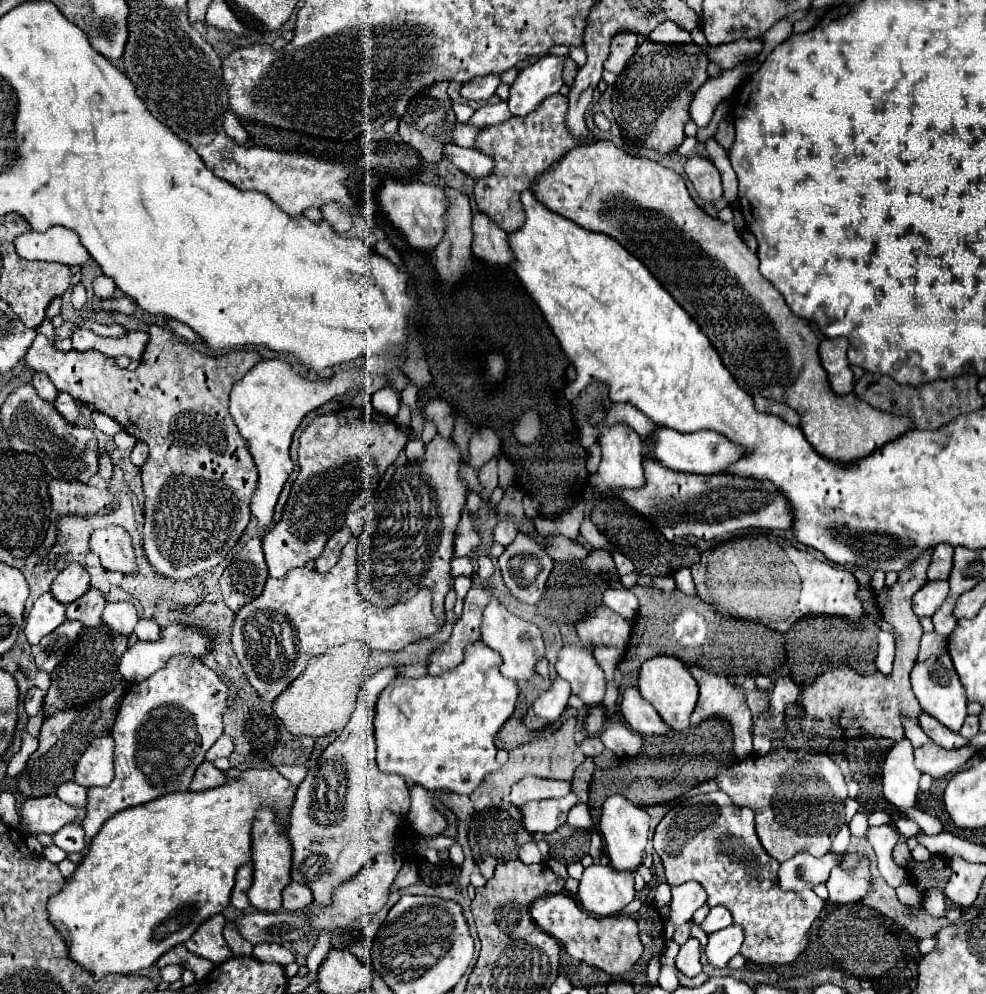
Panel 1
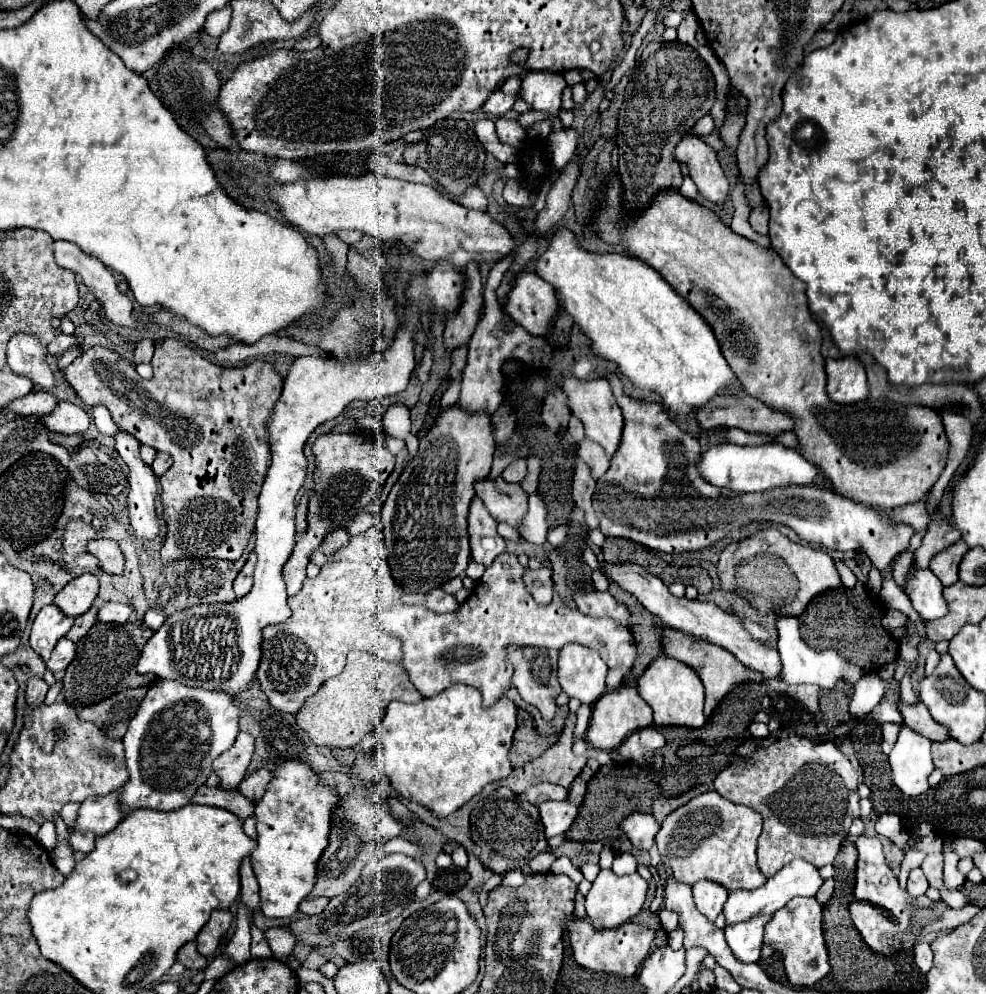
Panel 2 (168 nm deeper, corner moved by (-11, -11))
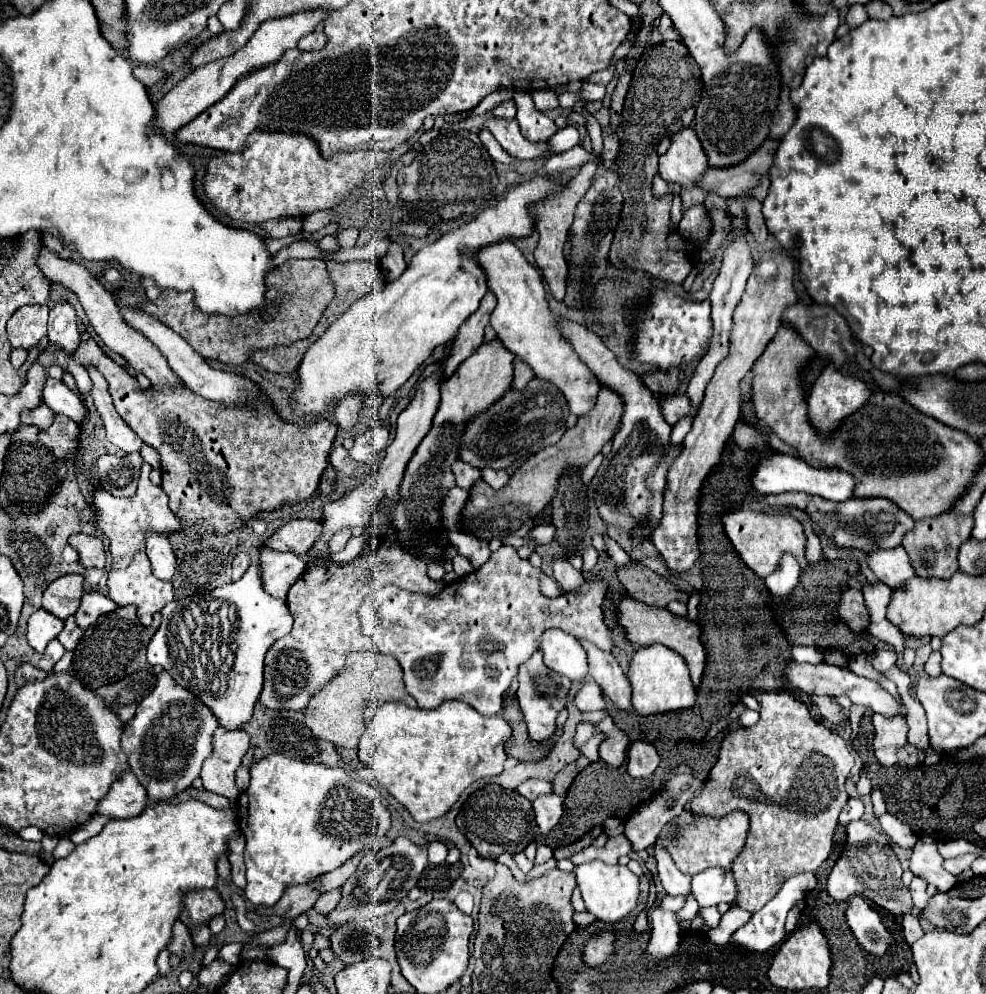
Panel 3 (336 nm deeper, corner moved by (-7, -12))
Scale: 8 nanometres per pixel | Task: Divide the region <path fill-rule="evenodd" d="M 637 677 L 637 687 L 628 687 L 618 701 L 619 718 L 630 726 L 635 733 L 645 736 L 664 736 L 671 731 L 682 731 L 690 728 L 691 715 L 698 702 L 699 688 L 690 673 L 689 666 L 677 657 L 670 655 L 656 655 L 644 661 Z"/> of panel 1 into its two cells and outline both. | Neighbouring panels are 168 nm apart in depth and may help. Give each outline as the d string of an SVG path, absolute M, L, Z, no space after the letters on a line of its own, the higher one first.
M656 655L642 663L636 677L637 689L642 697L656 709L660 720L664 721L671 731L690 728L691 715L698 702L699 688L686 663L670 655Z
M628 687L618 701L619 718L635 733L645 736L664 736L671 729L660 720L656 709L644 699L637 687Z

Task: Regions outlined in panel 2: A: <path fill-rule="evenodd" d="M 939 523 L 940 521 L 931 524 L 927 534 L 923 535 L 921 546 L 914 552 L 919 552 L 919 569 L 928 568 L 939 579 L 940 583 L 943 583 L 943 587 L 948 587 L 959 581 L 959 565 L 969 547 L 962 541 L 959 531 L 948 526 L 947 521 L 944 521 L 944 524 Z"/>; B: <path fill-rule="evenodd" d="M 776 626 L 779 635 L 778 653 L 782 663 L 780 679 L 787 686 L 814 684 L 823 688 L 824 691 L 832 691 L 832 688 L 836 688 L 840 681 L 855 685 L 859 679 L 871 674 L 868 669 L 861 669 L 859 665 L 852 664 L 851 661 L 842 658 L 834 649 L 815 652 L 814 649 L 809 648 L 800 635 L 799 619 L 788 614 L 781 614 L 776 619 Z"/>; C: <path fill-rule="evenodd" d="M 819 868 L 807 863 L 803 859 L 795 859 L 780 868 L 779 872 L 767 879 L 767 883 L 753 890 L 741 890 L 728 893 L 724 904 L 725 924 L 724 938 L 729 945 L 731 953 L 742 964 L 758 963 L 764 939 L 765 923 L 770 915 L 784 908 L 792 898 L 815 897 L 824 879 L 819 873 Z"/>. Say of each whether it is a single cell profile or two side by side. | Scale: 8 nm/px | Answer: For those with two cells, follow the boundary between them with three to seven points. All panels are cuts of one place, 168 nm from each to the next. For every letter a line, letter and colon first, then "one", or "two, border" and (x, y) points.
A: two, border (961, 539), (940, 551), (930, 561), (928, 568)
B: one
C: two, border (769, 915), (755, 916), (751, 919), (726, 926)

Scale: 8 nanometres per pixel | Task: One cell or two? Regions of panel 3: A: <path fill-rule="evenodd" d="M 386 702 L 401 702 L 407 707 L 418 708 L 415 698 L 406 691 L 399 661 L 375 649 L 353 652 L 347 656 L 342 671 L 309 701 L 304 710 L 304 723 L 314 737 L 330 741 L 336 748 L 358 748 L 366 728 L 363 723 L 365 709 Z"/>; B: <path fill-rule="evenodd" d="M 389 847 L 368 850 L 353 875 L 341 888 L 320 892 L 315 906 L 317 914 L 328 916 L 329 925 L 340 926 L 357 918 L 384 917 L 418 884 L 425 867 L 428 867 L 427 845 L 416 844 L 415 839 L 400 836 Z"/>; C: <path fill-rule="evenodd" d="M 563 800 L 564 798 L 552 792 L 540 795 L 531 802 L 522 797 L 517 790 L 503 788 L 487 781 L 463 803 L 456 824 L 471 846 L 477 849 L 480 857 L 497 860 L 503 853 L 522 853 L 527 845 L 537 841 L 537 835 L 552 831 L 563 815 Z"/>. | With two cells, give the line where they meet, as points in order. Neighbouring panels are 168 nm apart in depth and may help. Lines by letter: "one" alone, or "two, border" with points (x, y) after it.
A: one
B: two, border (341, 888), (340, 900), (328, 916)
C: two, border (532, 802), (534, 823), (539, 833)

